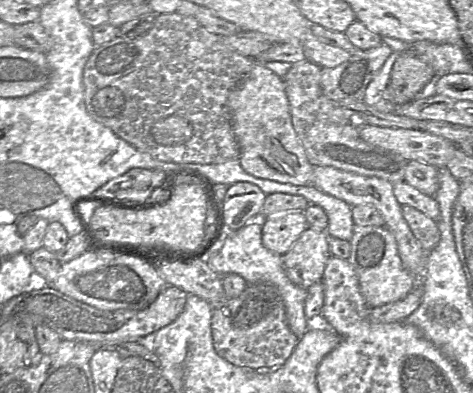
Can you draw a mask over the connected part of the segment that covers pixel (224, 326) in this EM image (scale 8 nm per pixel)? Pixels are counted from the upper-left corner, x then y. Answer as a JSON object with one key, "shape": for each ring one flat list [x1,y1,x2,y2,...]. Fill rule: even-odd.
{"shape":[[265,282,248,284,235,298,228,298,213,310,211,333,217,354,234,366,273,370,290,357,299,338,290,329,282,297,277,288]]}

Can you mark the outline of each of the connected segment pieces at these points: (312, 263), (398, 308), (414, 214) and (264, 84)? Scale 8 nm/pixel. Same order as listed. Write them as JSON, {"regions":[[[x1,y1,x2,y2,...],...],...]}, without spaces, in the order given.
{"regions":[[[307,227,289,251,280,256,288,279,307,290,322,279,330,257,328,235]],[[417,286,399,301,376,308,370,308,368,312,368,318,376,323,387,323,404,320,421,305,422,298,422,286]],[[402,205,401,211,402,216,423,249,427,253,433,250,438,245,441,237,437,222,408,205]],[[256,62,246,78,228,96,233,131,239,144,241,167,250,175,280,183,297,186,313,185,314,167,308,161,305,149,292,126,290,107,284,89,283,79]]]}

